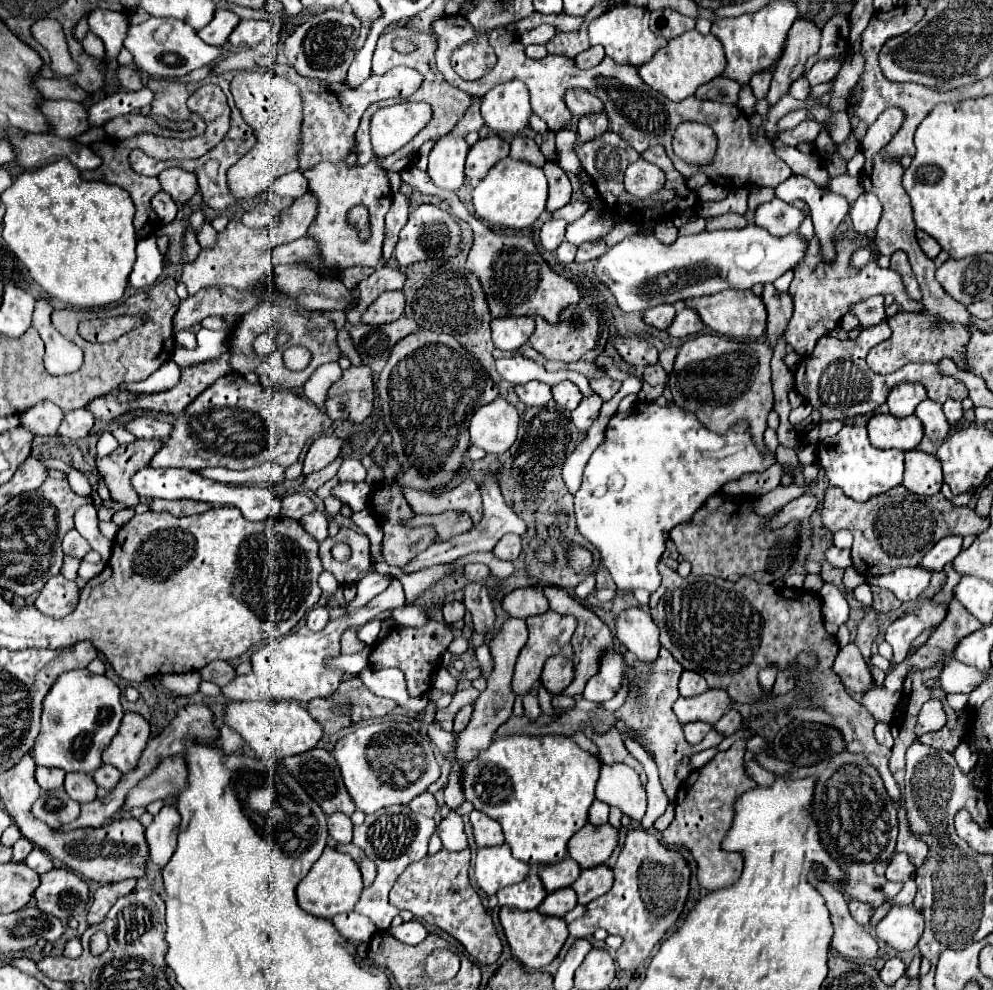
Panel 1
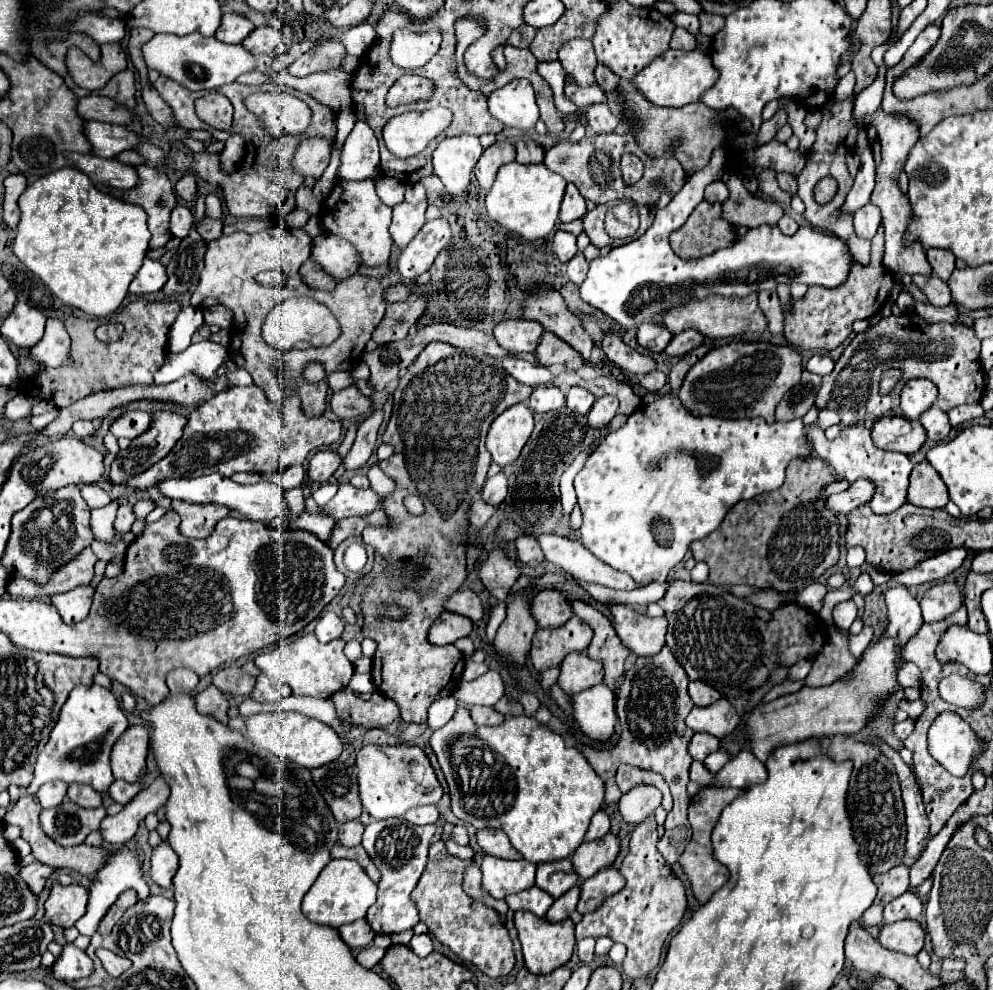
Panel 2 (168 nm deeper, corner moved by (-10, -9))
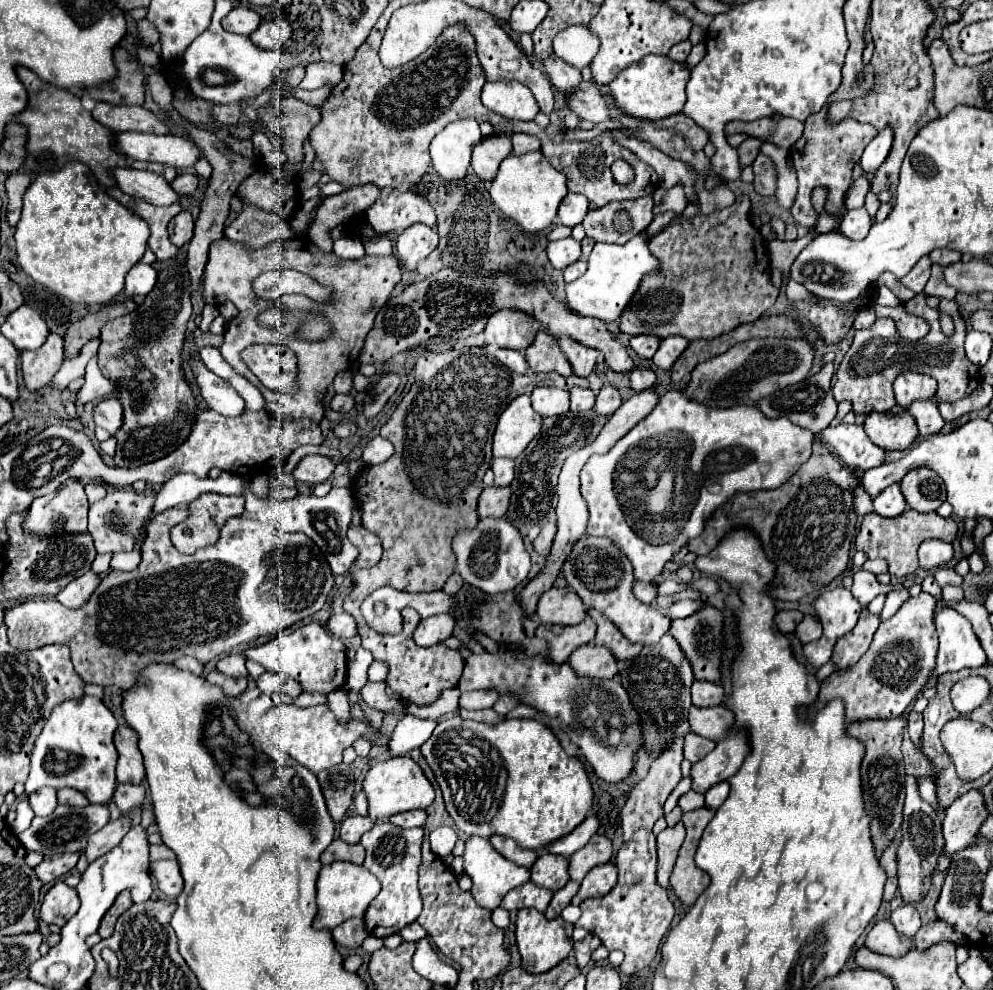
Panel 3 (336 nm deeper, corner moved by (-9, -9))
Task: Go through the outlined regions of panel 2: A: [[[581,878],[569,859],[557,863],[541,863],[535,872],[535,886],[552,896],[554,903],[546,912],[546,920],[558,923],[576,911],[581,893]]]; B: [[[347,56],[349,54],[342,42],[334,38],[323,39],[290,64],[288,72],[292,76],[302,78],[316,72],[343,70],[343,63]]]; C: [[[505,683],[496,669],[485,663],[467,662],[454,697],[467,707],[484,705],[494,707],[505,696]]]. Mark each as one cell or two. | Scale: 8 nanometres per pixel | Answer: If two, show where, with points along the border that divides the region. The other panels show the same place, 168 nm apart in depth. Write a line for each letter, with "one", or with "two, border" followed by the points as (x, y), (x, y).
A: two, border (579, 886), (572, 887), (555, 899)
B: one
C: two, border (490, 668), (474, 679), (461, 680)

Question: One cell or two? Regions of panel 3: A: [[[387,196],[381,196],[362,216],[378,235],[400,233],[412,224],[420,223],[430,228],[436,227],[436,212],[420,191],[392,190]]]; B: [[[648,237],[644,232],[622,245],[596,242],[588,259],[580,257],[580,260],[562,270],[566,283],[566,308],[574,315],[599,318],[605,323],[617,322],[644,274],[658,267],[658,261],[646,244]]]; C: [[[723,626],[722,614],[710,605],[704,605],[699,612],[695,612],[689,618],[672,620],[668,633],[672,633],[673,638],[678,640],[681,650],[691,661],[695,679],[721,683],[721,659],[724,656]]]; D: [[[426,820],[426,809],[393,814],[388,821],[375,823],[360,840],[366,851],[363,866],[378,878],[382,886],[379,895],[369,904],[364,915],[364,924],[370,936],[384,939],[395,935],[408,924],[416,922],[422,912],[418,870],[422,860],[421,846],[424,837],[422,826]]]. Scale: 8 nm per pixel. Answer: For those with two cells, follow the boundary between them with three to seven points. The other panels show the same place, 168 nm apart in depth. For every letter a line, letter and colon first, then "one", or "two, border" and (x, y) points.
A: one
B: two, border (588, 259), (585, 271), (572, 281), (566, 283)
C: one
D: two, border (387, 821), (404, 828), (421, 827)

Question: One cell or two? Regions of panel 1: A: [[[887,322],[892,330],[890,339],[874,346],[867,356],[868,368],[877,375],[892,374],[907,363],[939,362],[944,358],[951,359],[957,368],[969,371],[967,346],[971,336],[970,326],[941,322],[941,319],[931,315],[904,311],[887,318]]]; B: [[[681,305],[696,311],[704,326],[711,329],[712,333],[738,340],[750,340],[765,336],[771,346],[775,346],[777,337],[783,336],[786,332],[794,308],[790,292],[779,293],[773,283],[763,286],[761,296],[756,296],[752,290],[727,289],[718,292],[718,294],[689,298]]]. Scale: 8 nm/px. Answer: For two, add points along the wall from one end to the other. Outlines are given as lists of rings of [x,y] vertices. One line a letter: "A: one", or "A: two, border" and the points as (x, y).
A: one
B: two, border (761, 296), (761, 301), (766, 311), (764, 335)

